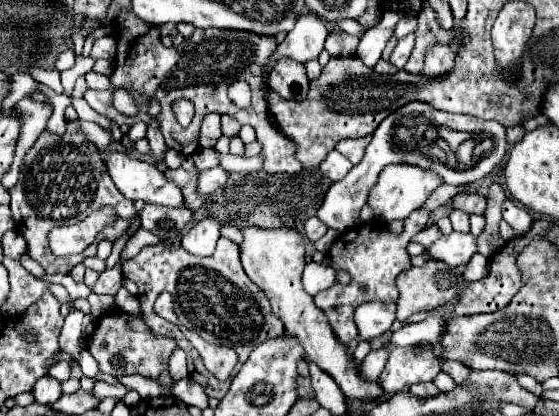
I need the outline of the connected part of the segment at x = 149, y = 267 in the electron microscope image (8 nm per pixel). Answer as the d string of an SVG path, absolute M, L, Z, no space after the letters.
M228 238L218 240L216 252L210 258L192 256L180 246L180 242L174 242L168 246L146 246L140 250L140 254L122 264L122 274L132 282L136 282L138 286L138 299L148 328L158 336L176 338L178 348L182 348L188 354L190 378L204 388L208 398L218 398L218 400L224 398L230 382L204 382L206 368L202 364L202 358L196 354L194 348L190 348L190 342L184 336L173 337L172 324L156 314L153 306L160 295L160 290L170 290L170 294L176 300L178 318L182 322L188 320L186 328L200 334L210 344L234 348L236 354L240 354L240 366L242 366L248 360L252 348L256 348L260 342L266 342L268 338L284 336L284 328L282 322L272 314L266 294L258 286L254 286L254 282L244 274L238 252L240 248Z

